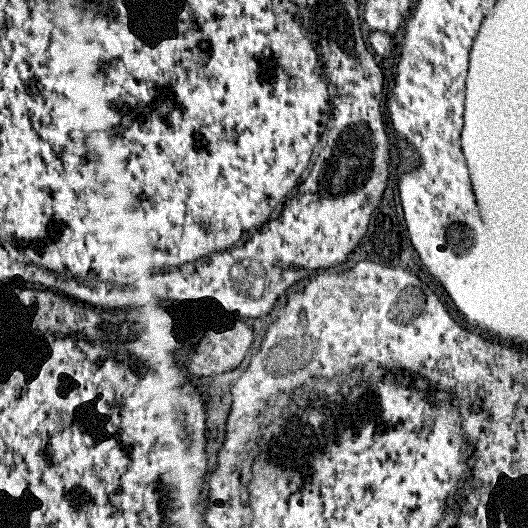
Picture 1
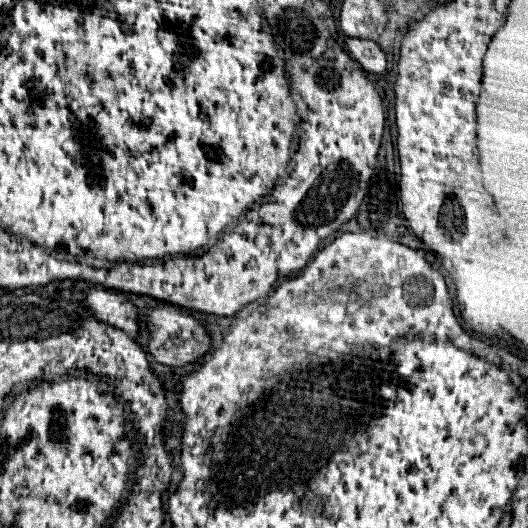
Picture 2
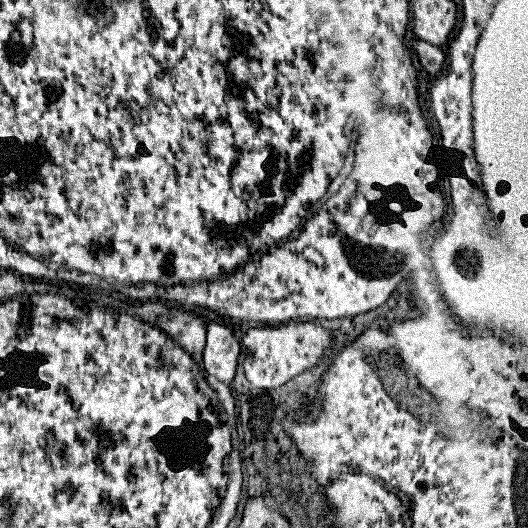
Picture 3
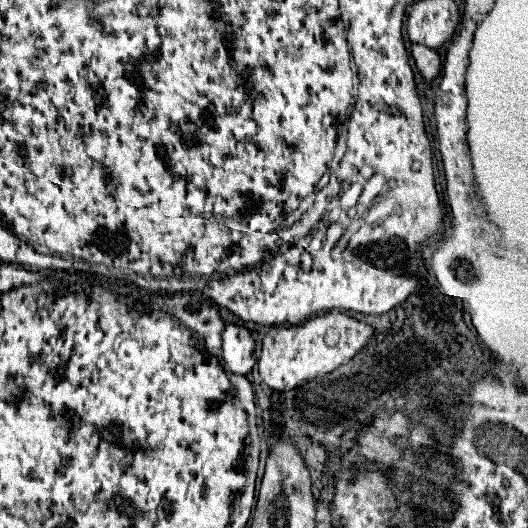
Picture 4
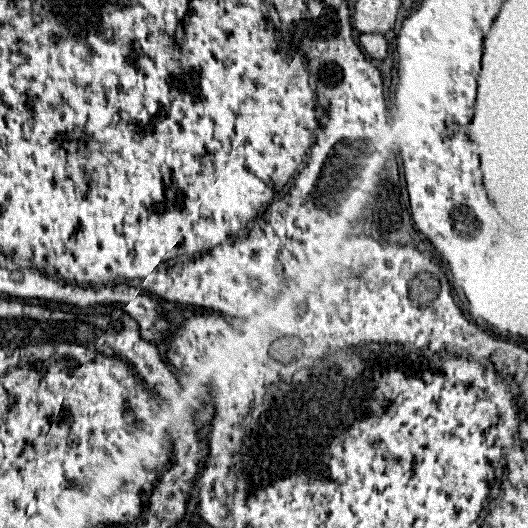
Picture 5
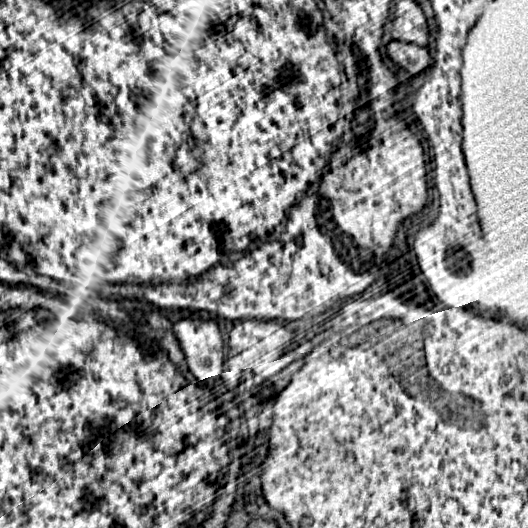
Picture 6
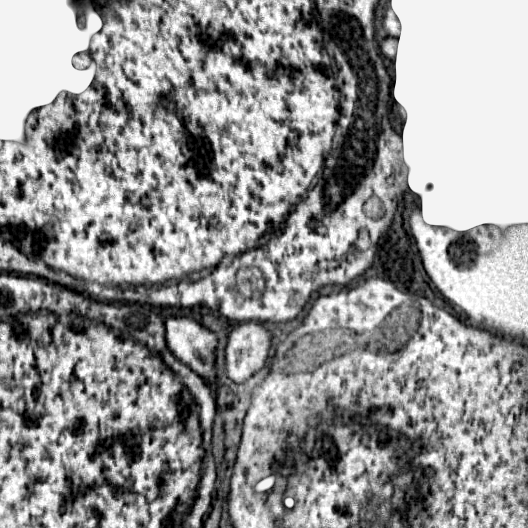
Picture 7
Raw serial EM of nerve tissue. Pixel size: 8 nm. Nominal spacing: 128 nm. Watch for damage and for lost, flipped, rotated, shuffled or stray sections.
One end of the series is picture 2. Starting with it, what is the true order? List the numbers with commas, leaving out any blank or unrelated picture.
2, 5, 1, 7, 6, 3, 4

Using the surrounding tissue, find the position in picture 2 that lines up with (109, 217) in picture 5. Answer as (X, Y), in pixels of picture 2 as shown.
(116, 205)

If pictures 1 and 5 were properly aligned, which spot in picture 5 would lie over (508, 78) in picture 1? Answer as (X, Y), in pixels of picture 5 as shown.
(516, 71)

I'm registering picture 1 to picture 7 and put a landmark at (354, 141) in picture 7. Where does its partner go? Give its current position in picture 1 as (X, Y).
(353, 136)

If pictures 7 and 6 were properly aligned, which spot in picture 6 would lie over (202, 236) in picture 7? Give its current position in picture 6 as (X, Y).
(195, 236)

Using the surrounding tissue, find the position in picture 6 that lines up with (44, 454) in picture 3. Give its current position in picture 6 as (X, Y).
(36, 449)

